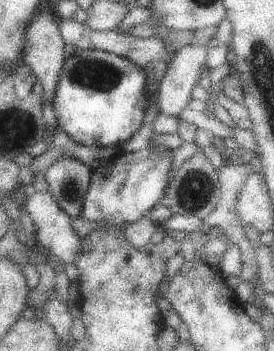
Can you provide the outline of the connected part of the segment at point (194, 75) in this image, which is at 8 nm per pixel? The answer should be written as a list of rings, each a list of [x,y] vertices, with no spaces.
[[[186,45],[173,56],[158,85],[160,113],[177,118],[187,108],[190,92],[198,85],[206,63],[208,49],[203,45]]]

